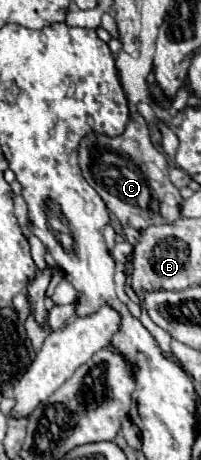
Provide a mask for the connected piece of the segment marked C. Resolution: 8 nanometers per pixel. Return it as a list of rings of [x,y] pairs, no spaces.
[[[132,114],[120,136],[106,136],[100,132],[88,132],[80,140],[78,164],[86,182],[100,194],[106,208],[118,218],[122,228],[132,226],[144,230],[148,226],[172,224],[182,218],[180,190],[168,178],[166,156],[160,154],[148,134],[142,114]]]

